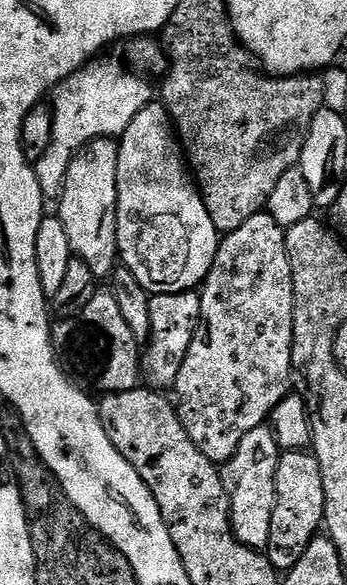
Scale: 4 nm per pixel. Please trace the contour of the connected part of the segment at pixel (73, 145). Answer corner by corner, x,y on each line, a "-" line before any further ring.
102,61
87,62
82,69
68,76
52,91
52,144
48,144
48,152
44,152
44,156
33,163
36,176
40,180
43,215
57,215
58,197
62,194
64,176
74,155
97,138
121,139
128,124
136,120
136,112
140,112
152,101
150,86
142,79
145,77
141,73
135,72
121,61

